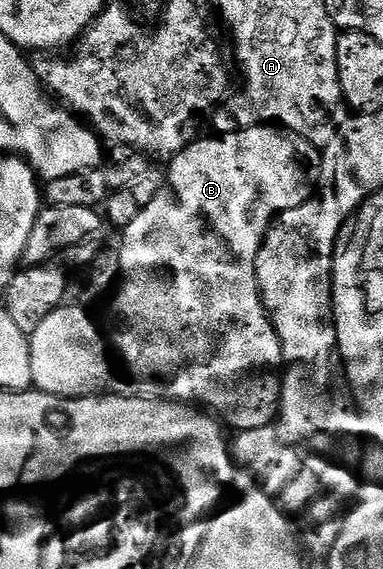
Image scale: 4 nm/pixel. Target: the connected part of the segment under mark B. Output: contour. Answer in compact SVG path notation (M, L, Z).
M262 124L246 130L238 130L236 134L212 137L198 137L190 146L183 148L183 152L179 152L171 159L167 166L165 185L151 200L151 204L147 204L147 208L143 208L143 212L139 212L139 216L135 216L135 220L131 220L131 224L124 227L122 234L125 235L119 243L121 277L112 295L113 303L109 306L109 334L107 330L107 346L115 359L116 373L118 370L121 375L118 378L116 375L112 379L111 390L113 386L112 393L123 398L159 398L196 404L216 415L226 427L234 426L234 431L240 432L251 428L273 426L279 418L283 373L281 345L261 299L255 264L259 256L259 248L265 243L265 234L273 219L291 208L299 208L299 204L303 204L309 198L311 174L309 178L308 172L305 171L305 162L297 151L298 139L276 125Z

